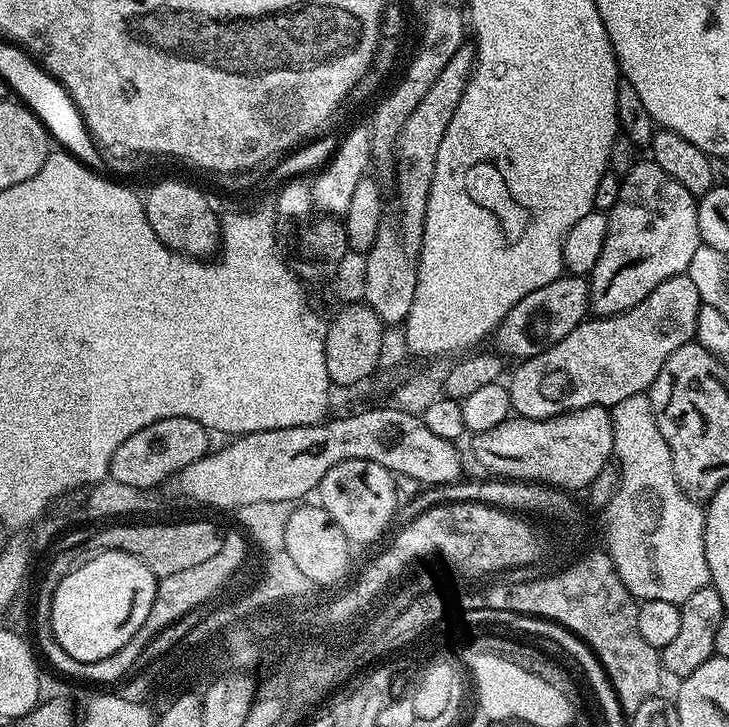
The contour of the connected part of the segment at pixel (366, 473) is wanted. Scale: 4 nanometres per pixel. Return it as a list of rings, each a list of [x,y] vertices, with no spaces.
[[[343,460],[338,462],[320,480],[318,503],[334,518],[338,530],[346,534],[353,545],[372,544],[388,528],[392,515],[398,512],[398,493],[395,475],[388,472],[378,462],[369,460]]]

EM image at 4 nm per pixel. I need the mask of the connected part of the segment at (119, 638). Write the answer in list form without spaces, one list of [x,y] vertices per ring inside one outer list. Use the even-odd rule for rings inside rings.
[[[102,552],[62,579],[53,595],[53,634],[80,663],[98,662],[114,654],[142,626],[154,606],[157,576],[125,552]]]

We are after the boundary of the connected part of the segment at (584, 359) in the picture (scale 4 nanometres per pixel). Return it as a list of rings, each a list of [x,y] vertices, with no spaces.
[[[685,274],[666,278],[666,282],[642,298],[638,306],[620,312],[617,316],[585,318],[574,330],[570,330],[570,334],[566,334],[566,338],[562,338],[562,342],[515,365],[516,373],[513,374],[512,381],[507,381],[506,384],[511,411],[518,416],[541,420],[586,406],[602,406],[611,410],[626,398],[647,393],[654,378],[658,378],[658,370],[666,358],[670,358],[670,354],[674,354],[674,350],[684,344],[693,343],[700,305],[698,290]]]

